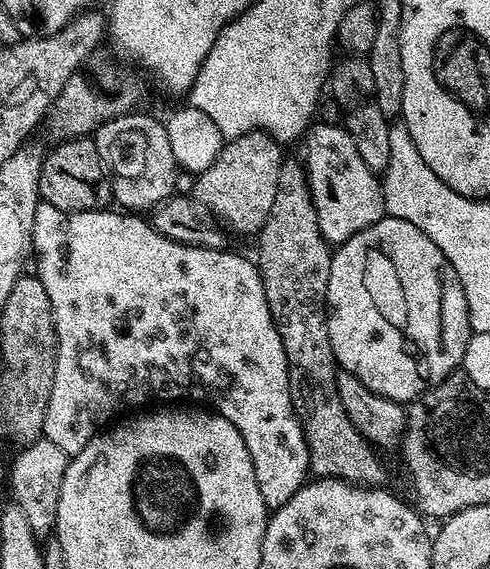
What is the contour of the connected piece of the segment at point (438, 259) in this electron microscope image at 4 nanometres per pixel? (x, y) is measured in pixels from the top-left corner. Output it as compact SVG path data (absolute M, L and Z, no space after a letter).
M389 215L333 250L326 326L339 370L356 375L368 391L403 403L417 401L431 385L439 385L455 372L461 366L466 344L472 336L464 287L460 287L452 263L444 259L444 251L440 251L420 227L412 227L412 223Z

